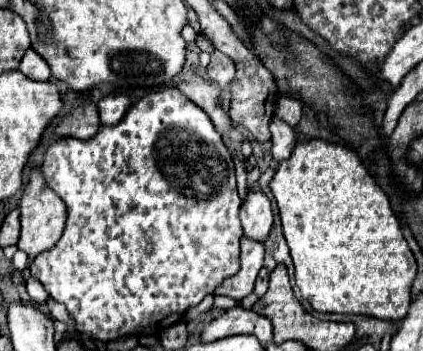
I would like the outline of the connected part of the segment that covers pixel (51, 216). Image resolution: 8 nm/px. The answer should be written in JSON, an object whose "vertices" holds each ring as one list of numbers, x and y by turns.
{"vertices":[[32,172,28,186,24,188,24,194,20,198,20,224,22,224,22,232,20,232,20,240,18,240,18,248,24,250,30,258,36,258,38,254,50,250,62,236,64,230,64,220,66,220,66,206,60,200,58,194,54,194,48,186,46,180,40,172]]}

